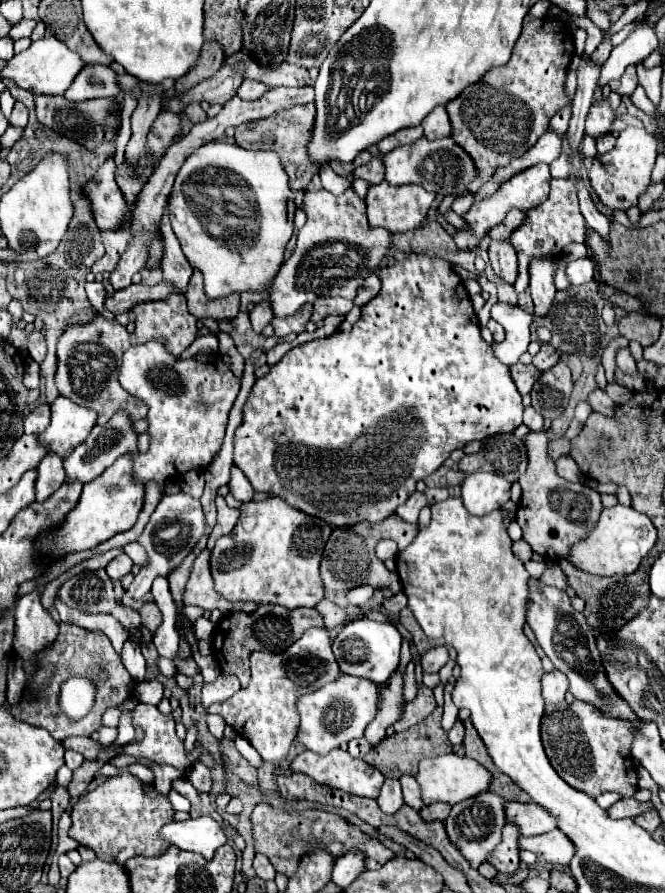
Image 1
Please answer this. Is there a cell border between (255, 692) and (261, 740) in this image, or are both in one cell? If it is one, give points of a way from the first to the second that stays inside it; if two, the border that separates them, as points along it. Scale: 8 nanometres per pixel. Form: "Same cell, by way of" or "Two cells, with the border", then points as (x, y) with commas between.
Same cell, by way of (262, 716)

